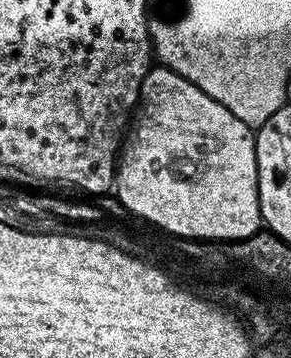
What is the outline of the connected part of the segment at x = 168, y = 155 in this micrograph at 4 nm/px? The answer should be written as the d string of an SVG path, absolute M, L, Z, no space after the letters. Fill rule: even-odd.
M164 67L150 68L141 84L139 101L131 132L115 165L118 202L122 206L125 204L125 209L133 217L141 217L176 238L200 239L208 243L241 241L255 236L263 222L259 207L254 130L235 119L223 103L215 103L211 95L203 95L195 83L187 83L183 75L175 75L175 71Z

